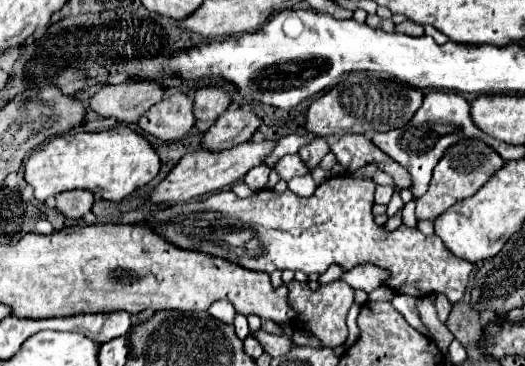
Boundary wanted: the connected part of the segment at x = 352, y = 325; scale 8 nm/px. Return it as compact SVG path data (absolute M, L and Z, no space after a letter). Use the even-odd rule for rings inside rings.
M354 304L350 308L350 312L348 312L348 330L350 330L350 336L348 336L348 340L346 340L344 346L352 346L352 342L358 338L358 326L356 326L358 312L360 312L360 304Z

